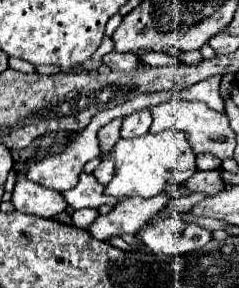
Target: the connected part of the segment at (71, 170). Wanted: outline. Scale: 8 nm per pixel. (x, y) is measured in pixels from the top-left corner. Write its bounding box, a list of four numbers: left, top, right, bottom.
[26,94,154,192]

